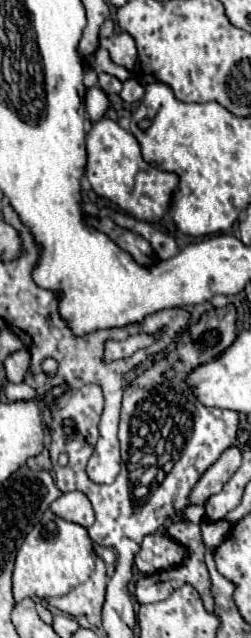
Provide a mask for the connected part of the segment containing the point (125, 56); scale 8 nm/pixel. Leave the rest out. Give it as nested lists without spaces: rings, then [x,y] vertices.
[[[116,33],[112,37],[100,39],[100,47],[110,53],[110,59],[116,65],[128,67],[128,65],[134,65],[136,61],[136,45],[132,37],[128,37],[126,33]]]

